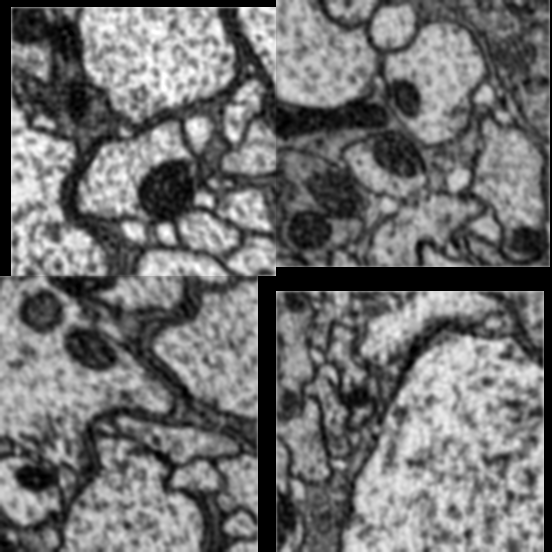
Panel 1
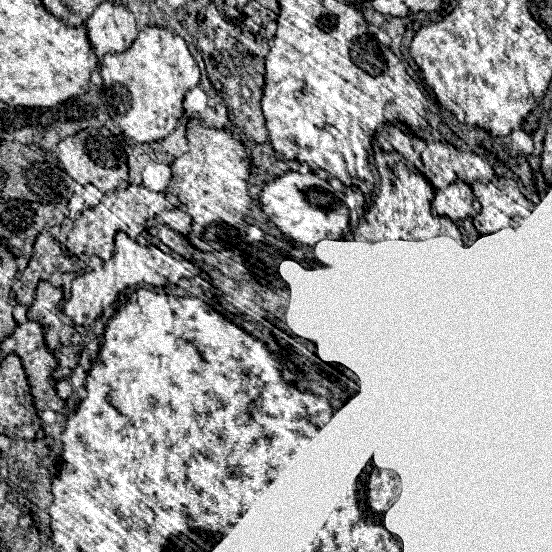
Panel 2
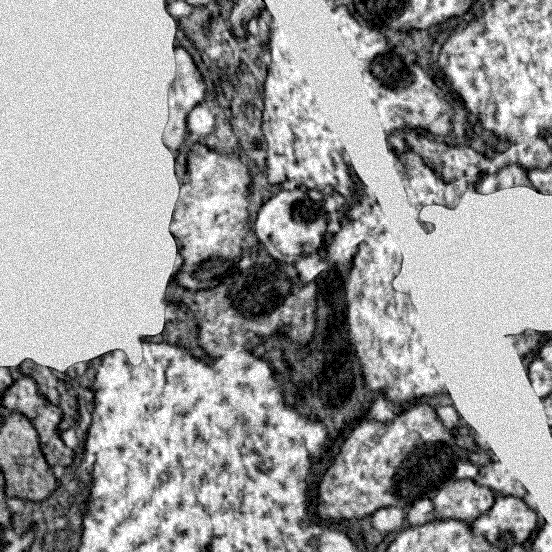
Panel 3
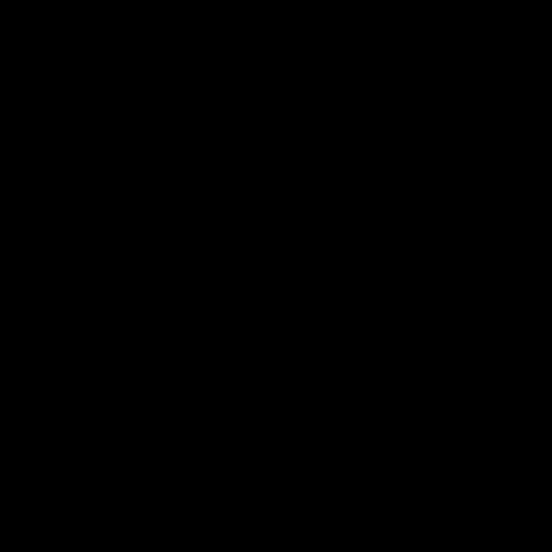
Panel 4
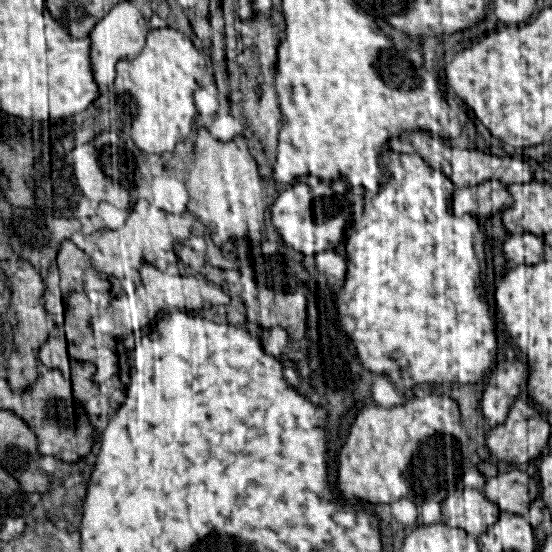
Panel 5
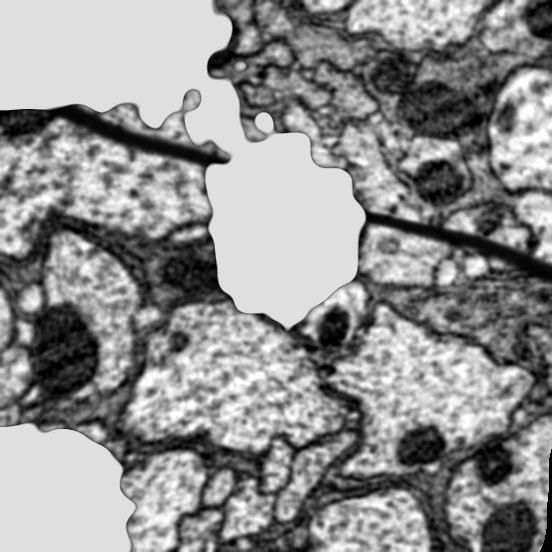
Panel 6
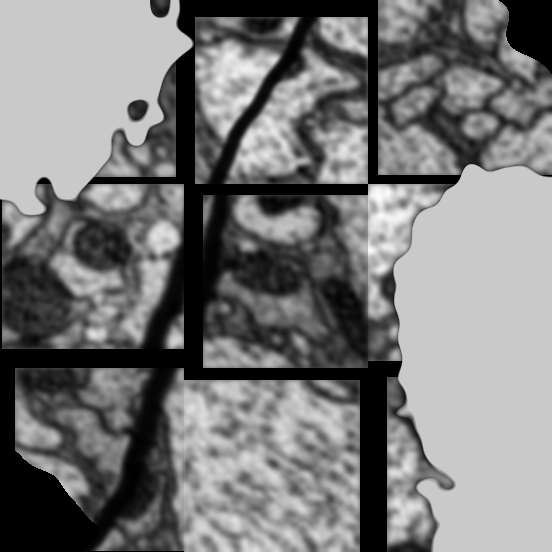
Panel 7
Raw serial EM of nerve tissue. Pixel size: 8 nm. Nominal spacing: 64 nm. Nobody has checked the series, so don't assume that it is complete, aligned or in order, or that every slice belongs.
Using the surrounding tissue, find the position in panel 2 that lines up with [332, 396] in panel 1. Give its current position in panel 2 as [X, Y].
[35, 353]

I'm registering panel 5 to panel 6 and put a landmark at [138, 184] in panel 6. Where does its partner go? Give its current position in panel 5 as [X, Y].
[267, 438]

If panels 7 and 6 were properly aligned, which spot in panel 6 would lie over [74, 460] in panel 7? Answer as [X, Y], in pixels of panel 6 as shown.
[326, 15]

